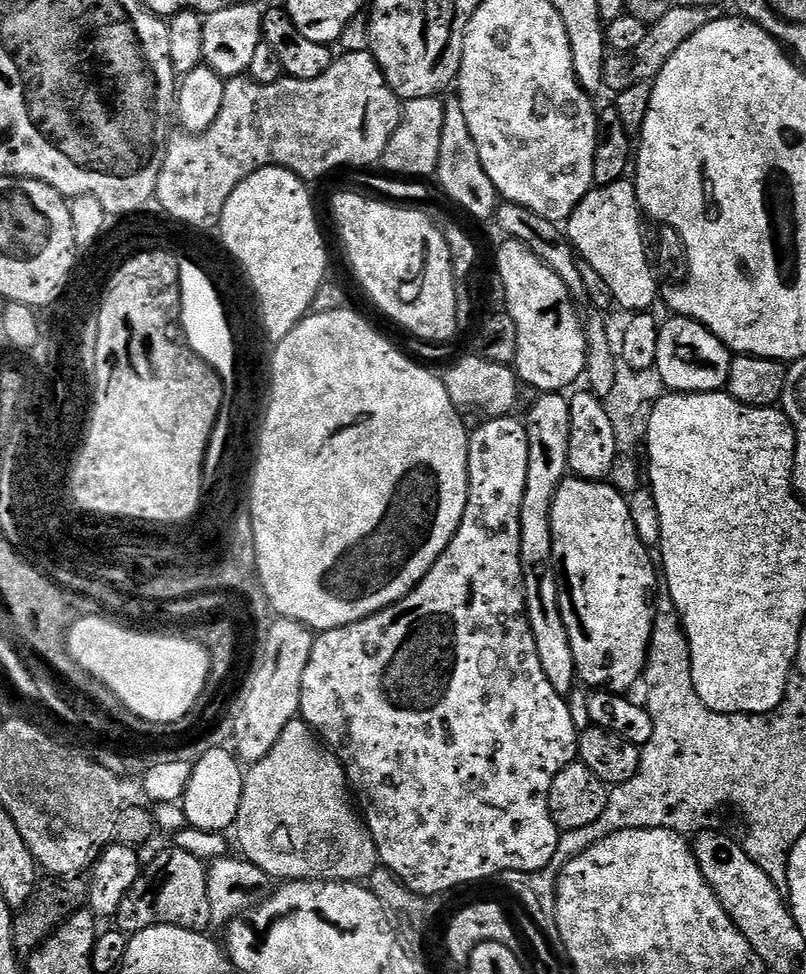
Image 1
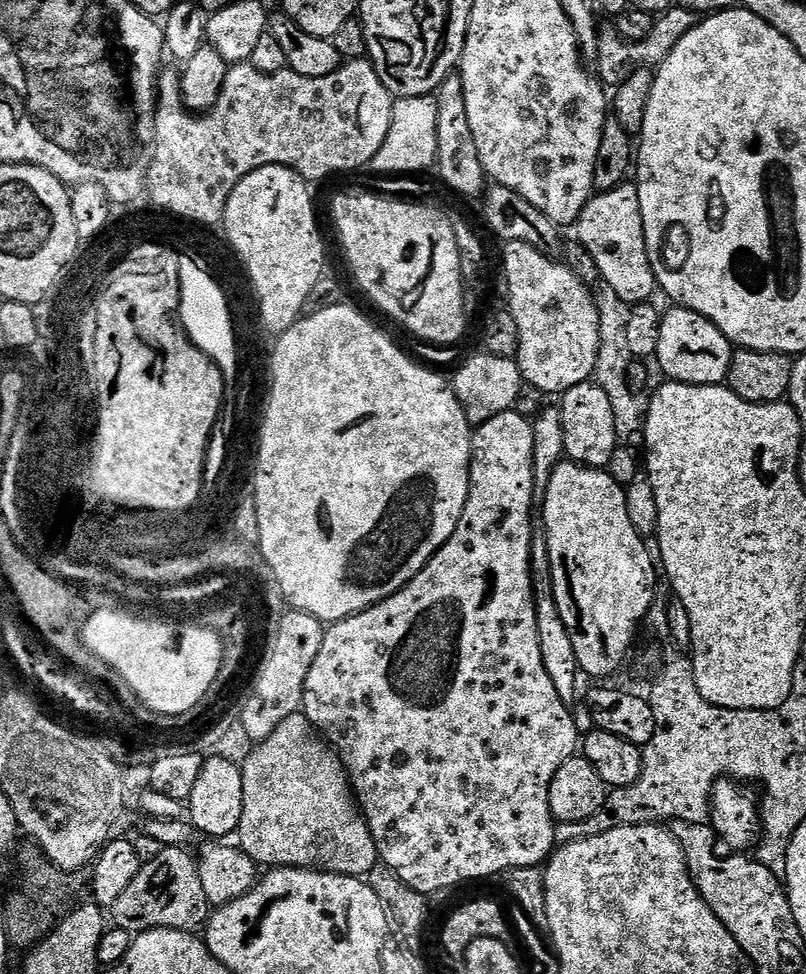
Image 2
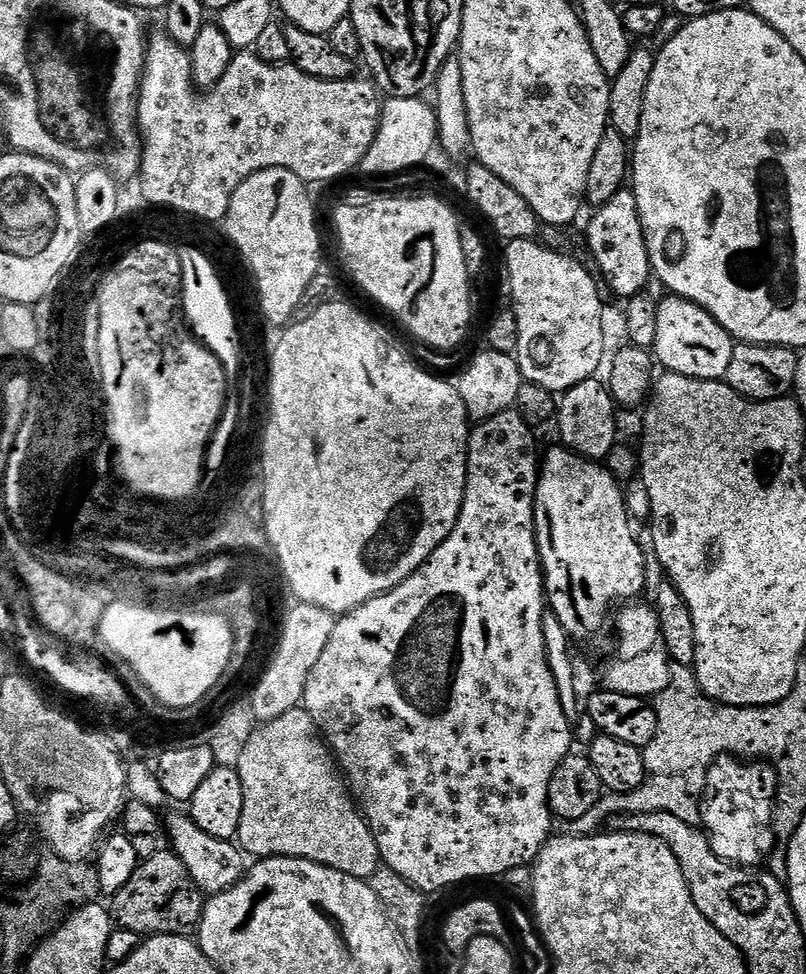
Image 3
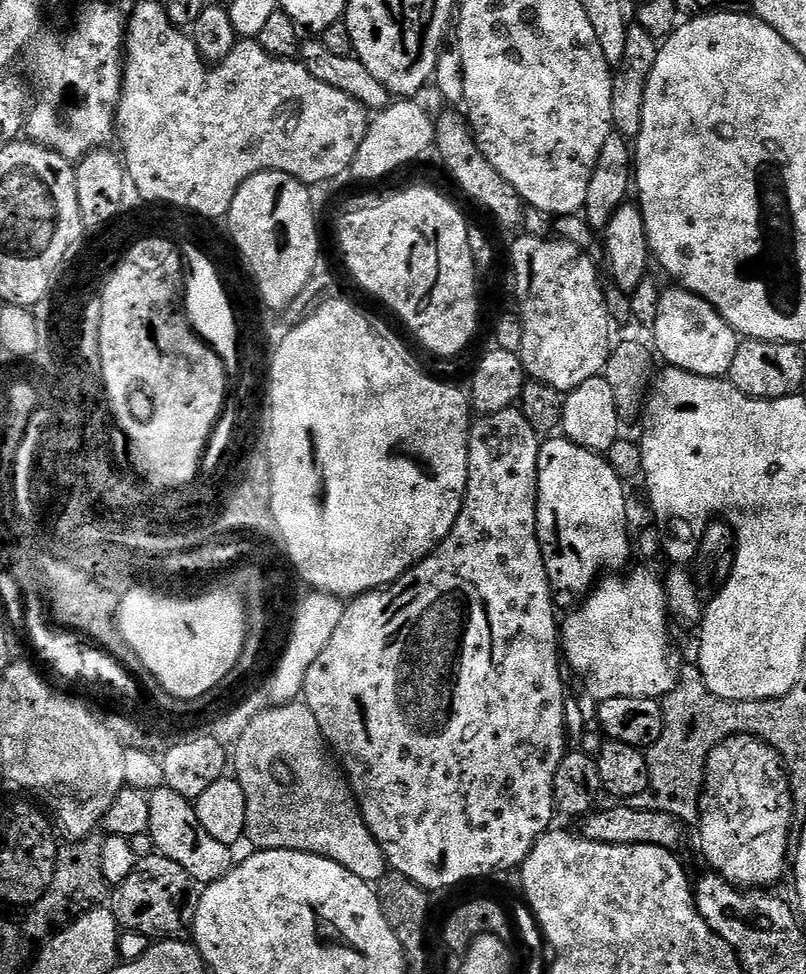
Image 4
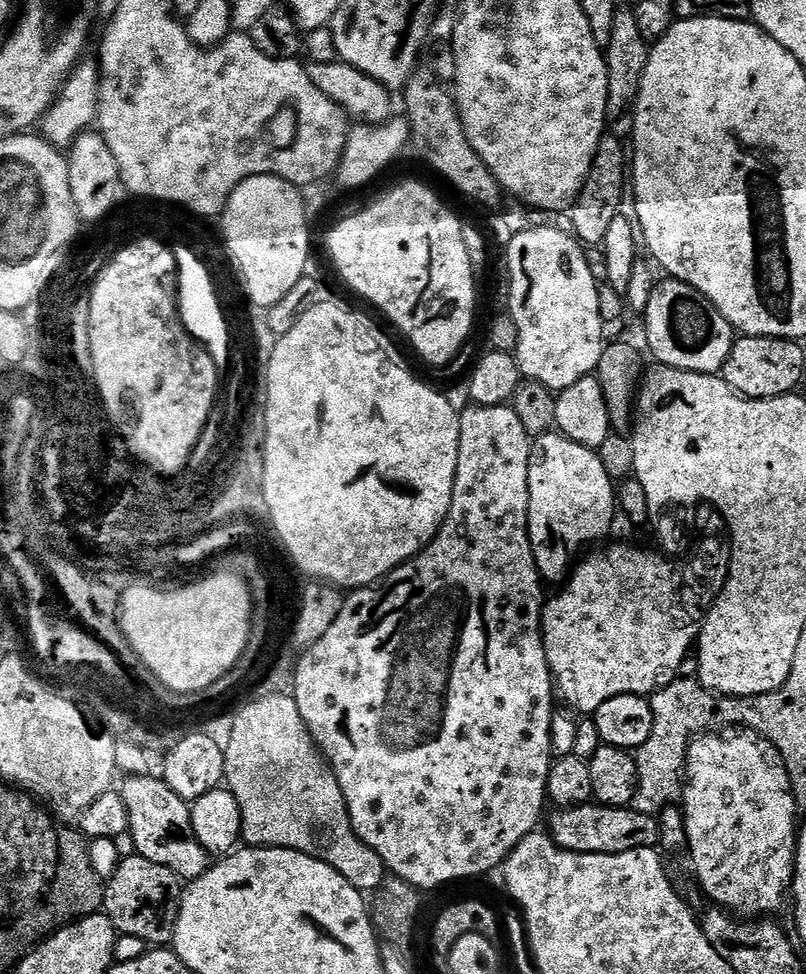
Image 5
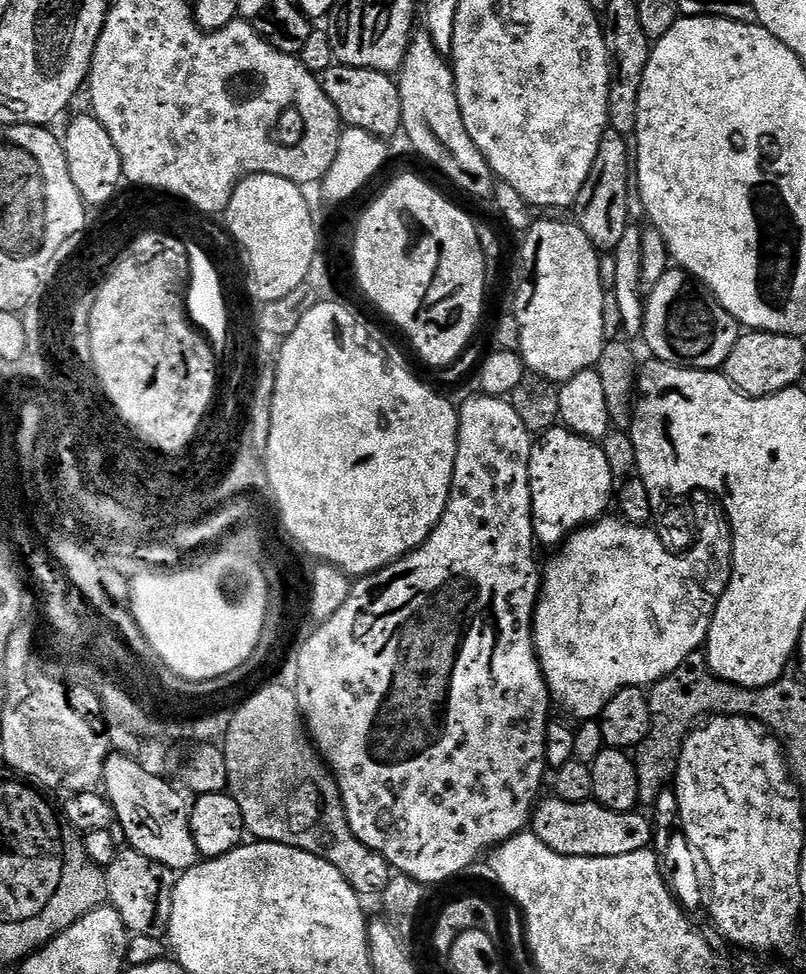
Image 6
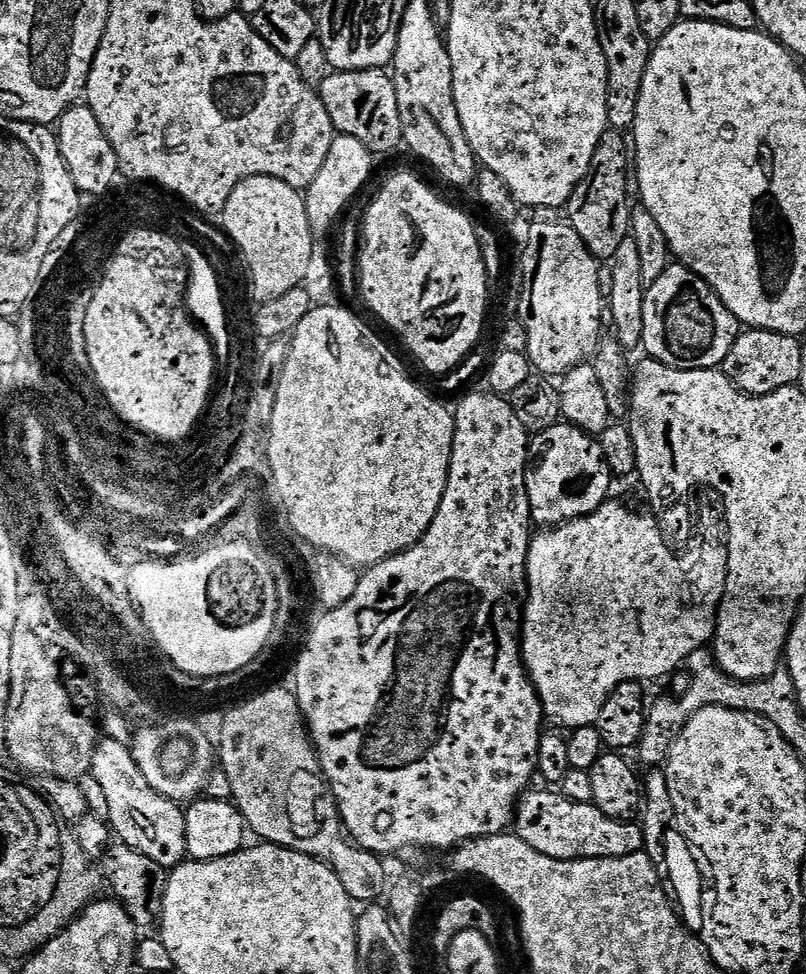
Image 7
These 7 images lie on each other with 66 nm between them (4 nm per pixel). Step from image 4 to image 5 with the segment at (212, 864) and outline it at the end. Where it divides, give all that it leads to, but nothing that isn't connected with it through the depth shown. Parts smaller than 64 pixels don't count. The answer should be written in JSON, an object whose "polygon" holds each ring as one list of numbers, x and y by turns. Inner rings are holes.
{"polygon":[[132,774,122,787,122,795,128,807,130,837,136,843,135,851,139,855,174,870,184,882,197,880,208,871,210,854,194,834,189,801,178,798,178,794,155,775]]}

